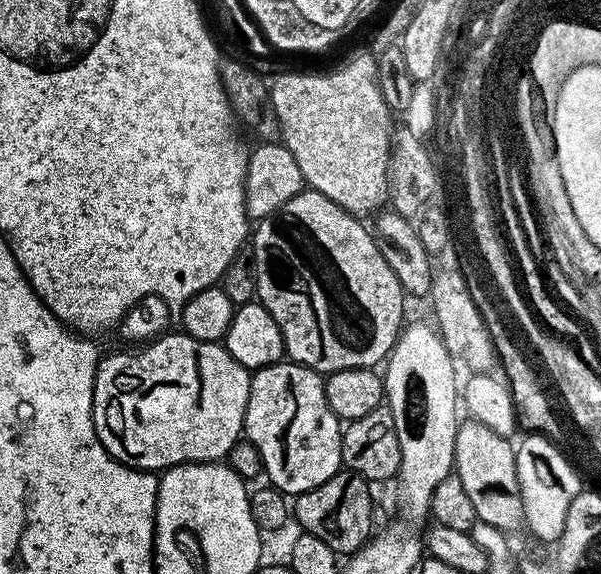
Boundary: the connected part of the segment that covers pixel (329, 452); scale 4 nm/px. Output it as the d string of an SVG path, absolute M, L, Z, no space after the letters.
M283 360L253 371L242 428L270 477L269 485L284 495L307 494L343 469L344 426L328 404L326 384L317 370Z

